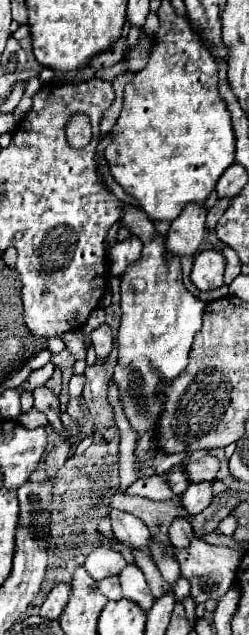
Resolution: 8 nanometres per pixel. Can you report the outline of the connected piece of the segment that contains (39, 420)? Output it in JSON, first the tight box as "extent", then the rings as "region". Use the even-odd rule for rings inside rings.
{"extent":[18,409,47,430],"region":[[[29,409],[29,411],[21,413],[18,422],[21,423],[23,427],[33,430],[37,429],[37,427],[45,427],[45,425],[47,425],[47,417],[45,417],[41,411]],[[25,421],[27,421],[27,423],[25,423]]]}

